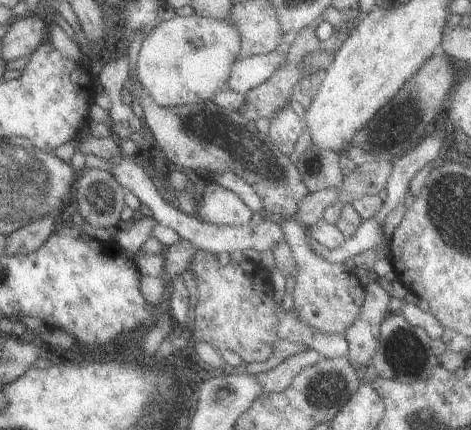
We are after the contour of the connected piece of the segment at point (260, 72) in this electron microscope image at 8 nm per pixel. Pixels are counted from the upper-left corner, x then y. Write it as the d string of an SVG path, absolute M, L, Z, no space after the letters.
M283 49L236 59L231 66L230 78L225 88L246 94L272 76L282 64L286 64L286 52Z

